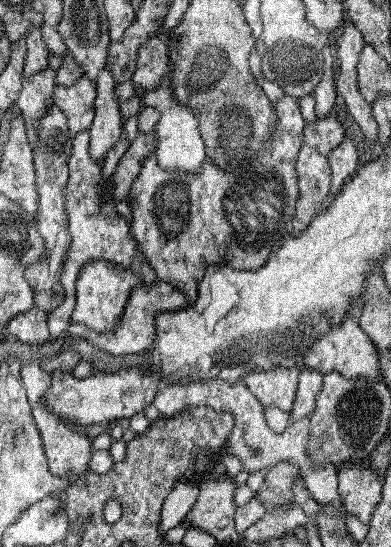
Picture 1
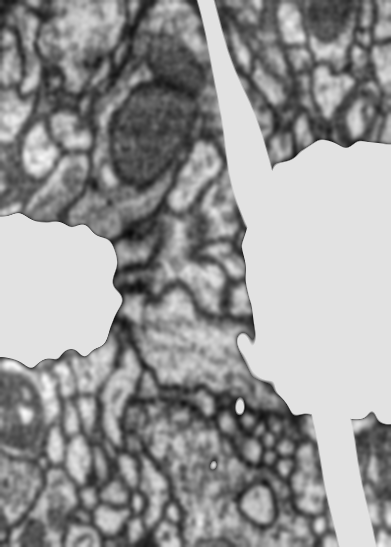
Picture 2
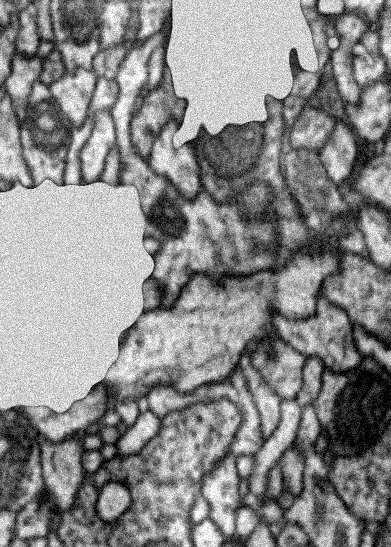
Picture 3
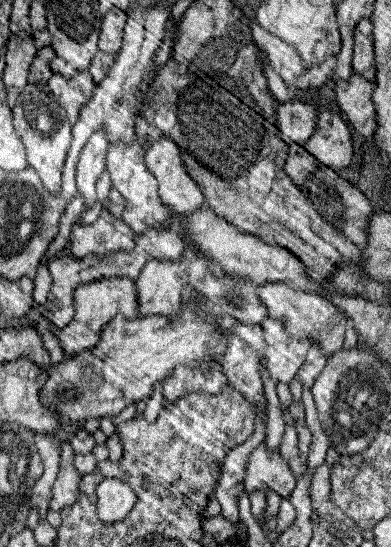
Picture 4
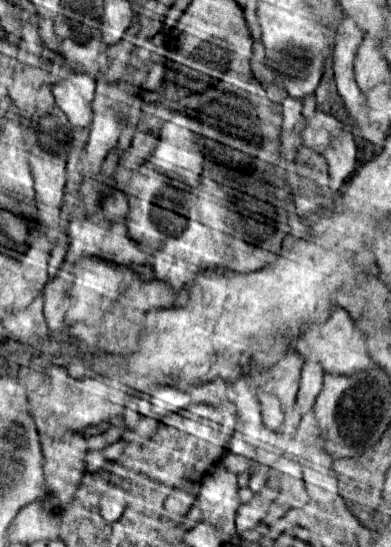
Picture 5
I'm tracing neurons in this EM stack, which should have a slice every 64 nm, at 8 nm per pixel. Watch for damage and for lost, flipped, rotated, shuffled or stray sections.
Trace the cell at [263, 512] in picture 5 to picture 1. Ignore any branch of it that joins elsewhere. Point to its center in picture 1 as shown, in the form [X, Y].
[246, 516]

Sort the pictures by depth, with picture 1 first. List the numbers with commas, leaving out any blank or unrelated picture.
1, 5, 3, 2, 4

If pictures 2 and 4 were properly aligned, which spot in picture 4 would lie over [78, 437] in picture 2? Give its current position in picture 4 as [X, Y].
[296, 433]

